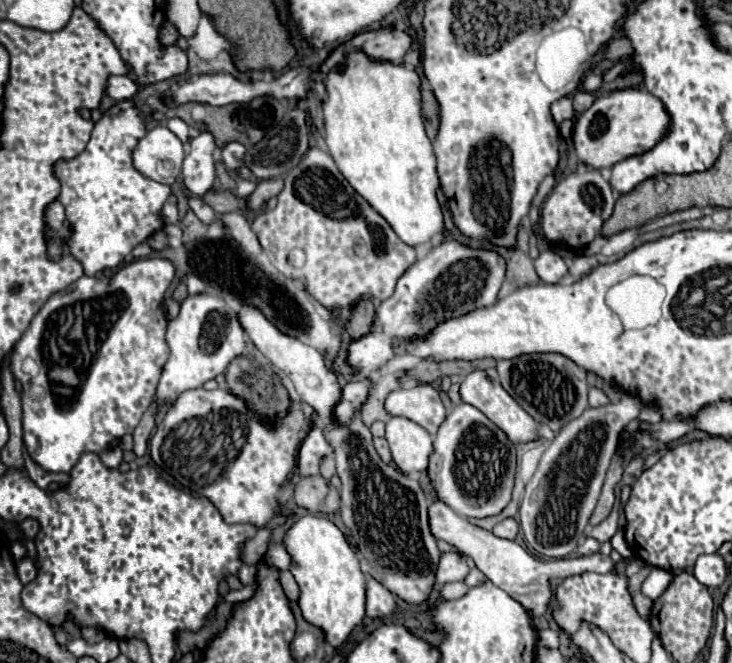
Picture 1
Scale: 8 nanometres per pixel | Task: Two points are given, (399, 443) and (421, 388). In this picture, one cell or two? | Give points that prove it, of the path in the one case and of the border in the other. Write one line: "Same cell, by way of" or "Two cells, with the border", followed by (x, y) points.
Two cells, with the border (391, 416), (402, 416), (406, 417), (406, 419), (411, 419), (414, 423), (424, 427), (433, 438)

